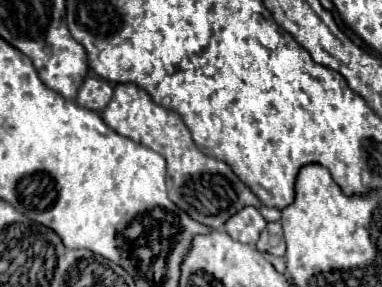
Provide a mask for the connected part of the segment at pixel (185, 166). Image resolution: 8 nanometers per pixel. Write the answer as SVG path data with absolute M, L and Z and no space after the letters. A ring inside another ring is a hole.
M118 84L114 86L112 100L102 112L102 120L118 134L144 144L158 152L160 156L166 158L168 164L168 198L184 210L192 220L212 228L212 230L222 230L224 222L236 214L236 210L244 206L256 206L266 222L276 222L280 220L280 210L276 208L266 208L254 194L236 178L236 174L230 170L230 166L222 160L208 158L198 150L194 144L190 130L182 122L182 118L164 106L158 106L152 102L146 90L134 86L134 84Z

